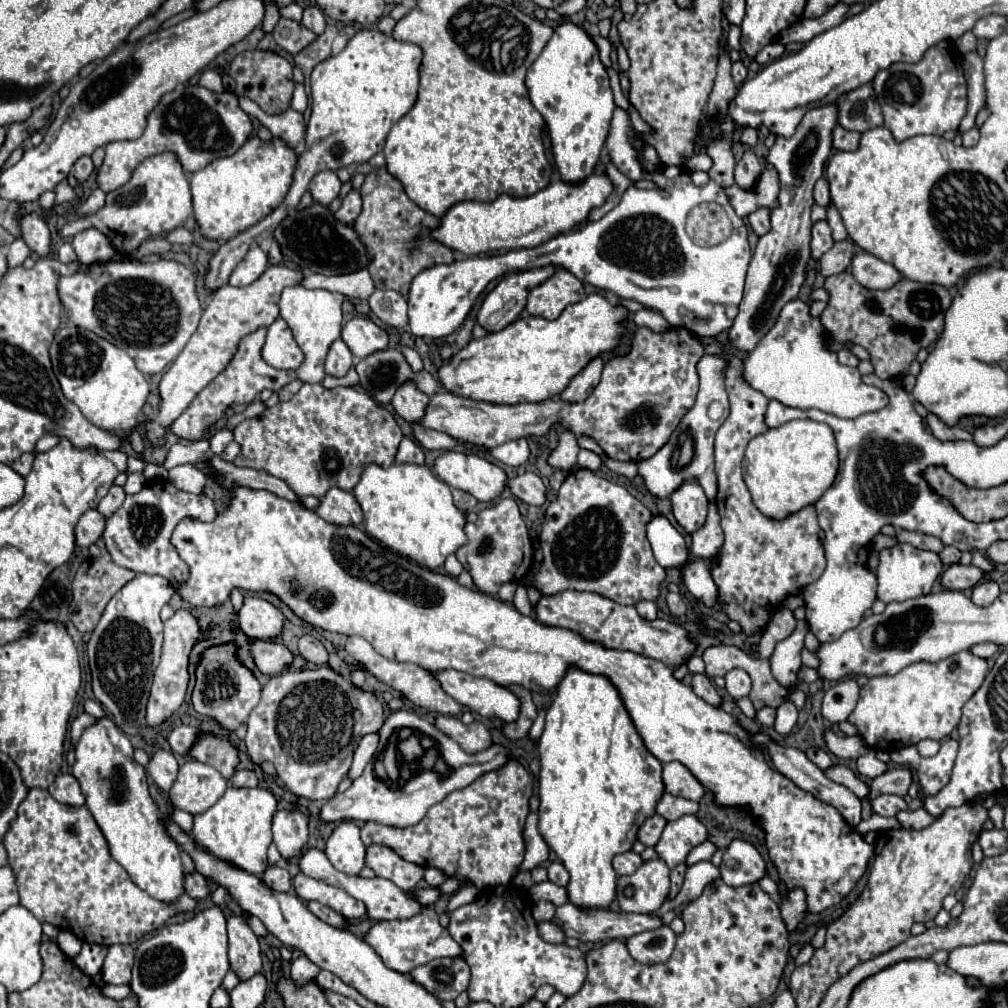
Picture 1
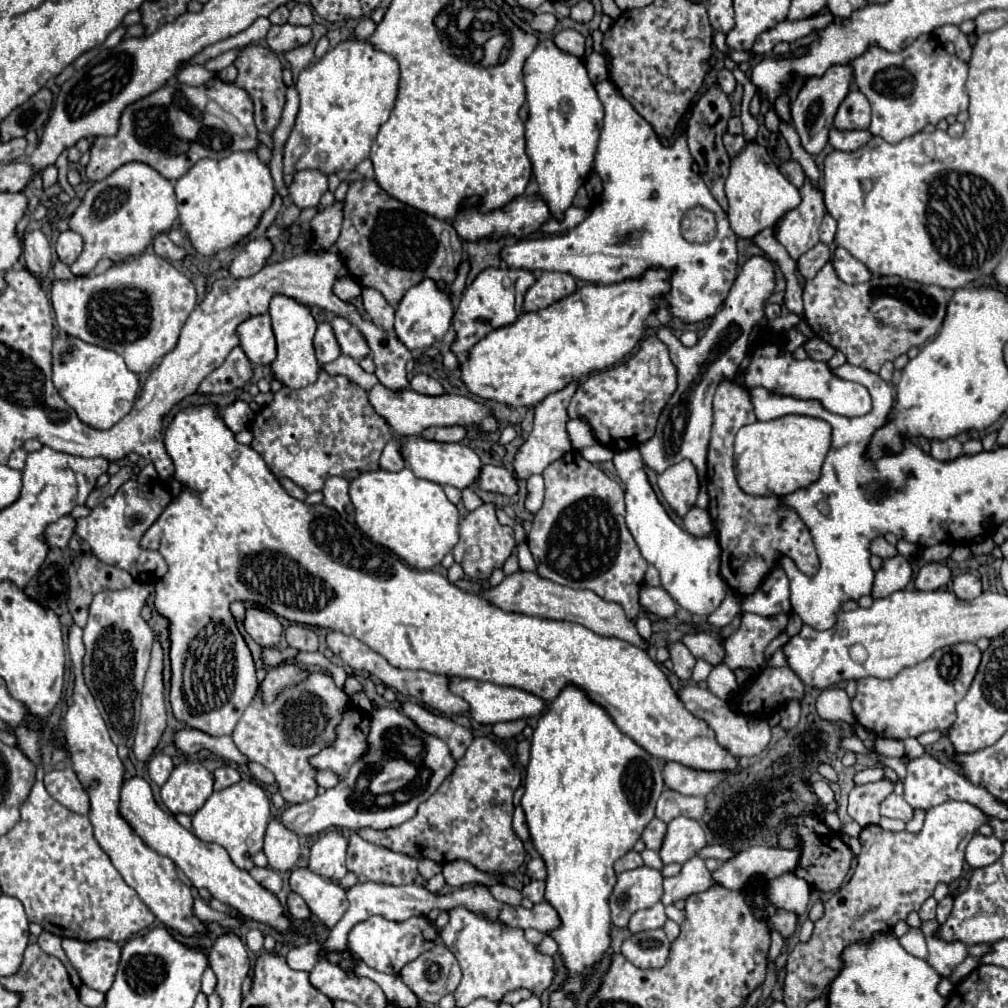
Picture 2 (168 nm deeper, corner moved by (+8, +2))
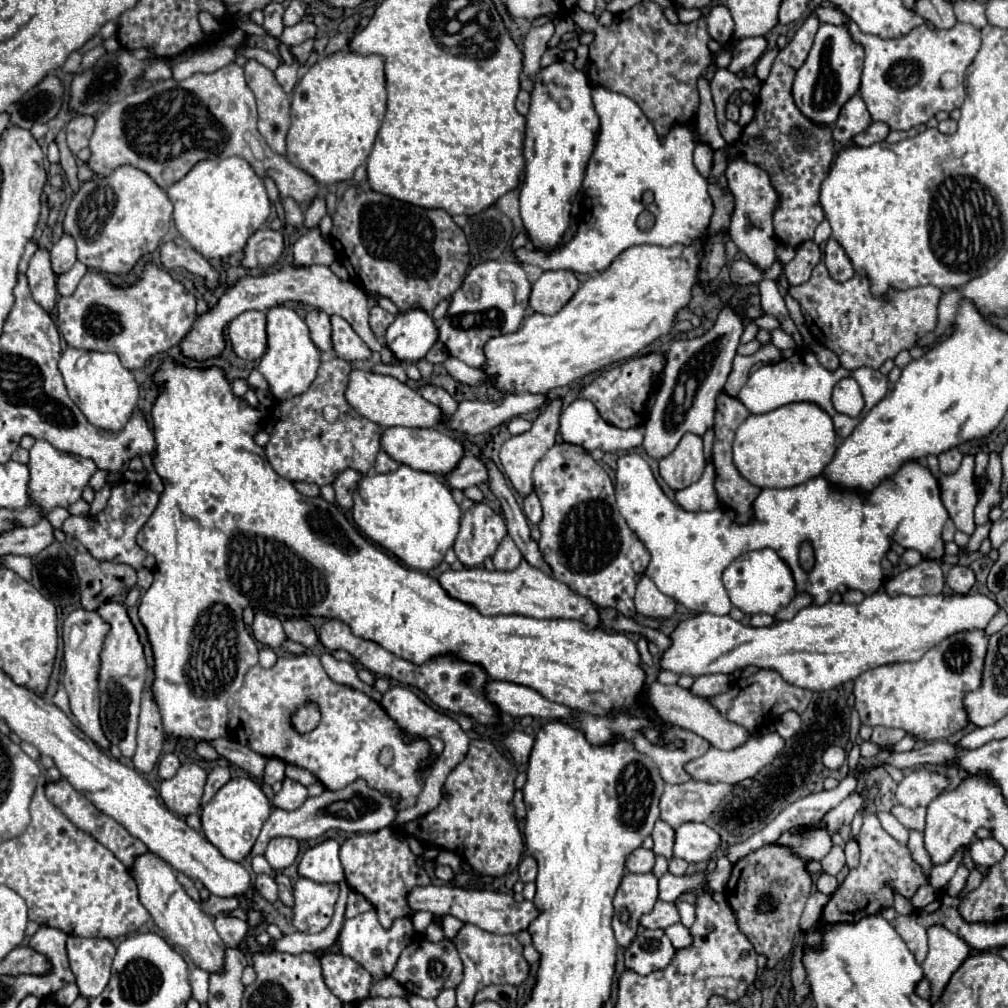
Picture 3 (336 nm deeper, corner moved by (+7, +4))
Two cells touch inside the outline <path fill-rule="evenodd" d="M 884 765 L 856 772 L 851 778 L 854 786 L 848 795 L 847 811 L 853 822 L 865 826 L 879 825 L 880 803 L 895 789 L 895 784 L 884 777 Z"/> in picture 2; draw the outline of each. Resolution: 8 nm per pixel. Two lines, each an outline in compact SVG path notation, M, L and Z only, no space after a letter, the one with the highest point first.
M878 763L874 766L874 768L860 770L860 772L856 772L856 774L854 774L854 776L851 778L851 781L854 782L855 785L864 785L871 782L878 782L879 780L885 778L884 767L884 765Z
M884 778L878 782L854 785L848 795L847 811L853 822L865 826L879 825L880 803L895 789L891 780Z

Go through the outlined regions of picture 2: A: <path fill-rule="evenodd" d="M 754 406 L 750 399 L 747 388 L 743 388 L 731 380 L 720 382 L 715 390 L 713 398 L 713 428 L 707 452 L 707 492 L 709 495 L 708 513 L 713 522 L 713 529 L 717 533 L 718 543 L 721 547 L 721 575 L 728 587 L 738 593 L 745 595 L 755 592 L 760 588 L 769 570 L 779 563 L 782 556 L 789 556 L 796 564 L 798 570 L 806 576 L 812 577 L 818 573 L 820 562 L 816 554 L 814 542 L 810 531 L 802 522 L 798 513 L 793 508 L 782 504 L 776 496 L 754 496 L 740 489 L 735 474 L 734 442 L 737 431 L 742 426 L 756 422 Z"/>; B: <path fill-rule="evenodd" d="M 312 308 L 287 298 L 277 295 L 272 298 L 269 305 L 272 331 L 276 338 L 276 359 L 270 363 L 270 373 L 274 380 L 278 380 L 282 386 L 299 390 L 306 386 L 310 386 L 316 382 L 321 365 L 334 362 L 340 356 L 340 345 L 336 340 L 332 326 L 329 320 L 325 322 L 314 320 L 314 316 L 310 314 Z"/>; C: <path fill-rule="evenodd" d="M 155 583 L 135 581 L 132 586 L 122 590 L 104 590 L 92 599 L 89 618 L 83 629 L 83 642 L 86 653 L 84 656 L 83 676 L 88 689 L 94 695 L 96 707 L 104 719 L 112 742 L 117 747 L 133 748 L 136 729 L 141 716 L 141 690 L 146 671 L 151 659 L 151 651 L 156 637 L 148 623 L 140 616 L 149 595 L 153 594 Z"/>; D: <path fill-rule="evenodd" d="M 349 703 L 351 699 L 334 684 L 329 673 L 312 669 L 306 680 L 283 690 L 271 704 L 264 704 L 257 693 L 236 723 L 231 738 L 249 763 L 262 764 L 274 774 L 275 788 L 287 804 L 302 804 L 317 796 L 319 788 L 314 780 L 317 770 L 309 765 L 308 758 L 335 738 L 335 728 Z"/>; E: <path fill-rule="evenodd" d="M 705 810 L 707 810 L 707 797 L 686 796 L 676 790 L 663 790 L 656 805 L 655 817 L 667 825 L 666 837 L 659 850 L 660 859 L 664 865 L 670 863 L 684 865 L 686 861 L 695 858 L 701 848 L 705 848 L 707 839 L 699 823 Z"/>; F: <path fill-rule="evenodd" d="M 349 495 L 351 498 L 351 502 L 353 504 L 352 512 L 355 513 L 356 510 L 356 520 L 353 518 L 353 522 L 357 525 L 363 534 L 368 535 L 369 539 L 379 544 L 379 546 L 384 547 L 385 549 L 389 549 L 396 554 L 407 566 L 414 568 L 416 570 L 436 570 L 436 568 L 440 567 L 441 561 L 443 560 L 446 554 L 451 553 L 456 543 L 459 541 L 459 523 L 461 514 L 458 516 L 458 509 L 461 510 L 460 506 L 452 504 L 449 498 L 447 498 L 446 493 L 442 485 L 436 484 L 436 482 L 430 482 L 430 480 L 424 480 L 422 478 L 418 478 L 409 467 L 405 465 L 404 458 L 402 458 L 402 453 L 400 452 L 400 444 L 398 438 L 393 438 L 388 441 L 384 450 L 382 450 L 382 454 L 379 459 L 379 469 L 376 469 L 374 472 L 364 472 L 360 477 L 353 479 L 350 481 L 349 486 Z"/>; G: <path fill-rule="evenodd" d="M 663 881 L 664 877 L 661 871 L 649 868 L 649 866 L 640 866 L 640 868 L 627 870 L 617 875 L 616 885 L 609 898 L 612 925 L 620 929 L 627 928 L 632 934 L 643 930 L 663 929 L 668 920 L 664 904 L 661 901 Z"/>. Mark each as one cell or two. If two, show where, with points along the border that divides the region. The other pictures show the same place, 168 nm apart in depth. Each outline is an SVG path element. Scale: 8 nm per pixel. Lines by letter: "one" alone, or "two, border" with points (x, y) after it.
A: one
B: two, border (318, 320), (312, 343), (315, 358), (320, 365)
C: one
D: one
E: two, border (698, 821), (691, 817), (679, 815), (666, 824)
F: two, border (406, 466), (397, 471), (379, 469)
G: two, border (661, 901), (658, 901), (651, 907), (638, 909), (629, 918), (627, 927)

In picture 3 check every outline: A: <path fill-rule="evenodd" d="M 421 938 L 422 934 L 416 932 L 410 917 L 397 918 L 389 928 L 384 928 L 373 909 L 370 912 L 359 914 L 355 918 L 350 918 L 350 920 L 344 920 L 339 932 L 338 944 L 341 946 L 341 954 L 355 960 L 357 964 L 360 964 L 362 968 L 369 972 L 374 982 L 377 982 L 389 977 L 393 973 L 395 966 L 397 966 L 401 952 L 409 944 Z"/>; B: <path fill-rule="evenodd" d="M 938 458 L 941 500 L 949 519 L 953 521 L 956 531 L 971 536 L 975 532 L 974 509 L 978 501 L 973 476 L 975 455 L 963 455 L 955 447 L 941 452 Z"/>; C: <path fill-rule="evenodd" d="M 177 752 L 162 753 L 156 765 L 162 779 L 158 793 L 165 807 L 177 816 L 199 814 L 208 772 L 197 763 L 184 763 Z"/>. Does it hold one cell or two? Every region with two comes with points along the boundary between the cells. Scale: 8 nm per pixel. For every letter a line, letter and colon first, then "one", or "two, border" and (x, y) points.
A: one
B: two, border (964, 455), (955, 471), (940, 475)
C: two, border (181, 761), (174, 774), (162, 780)

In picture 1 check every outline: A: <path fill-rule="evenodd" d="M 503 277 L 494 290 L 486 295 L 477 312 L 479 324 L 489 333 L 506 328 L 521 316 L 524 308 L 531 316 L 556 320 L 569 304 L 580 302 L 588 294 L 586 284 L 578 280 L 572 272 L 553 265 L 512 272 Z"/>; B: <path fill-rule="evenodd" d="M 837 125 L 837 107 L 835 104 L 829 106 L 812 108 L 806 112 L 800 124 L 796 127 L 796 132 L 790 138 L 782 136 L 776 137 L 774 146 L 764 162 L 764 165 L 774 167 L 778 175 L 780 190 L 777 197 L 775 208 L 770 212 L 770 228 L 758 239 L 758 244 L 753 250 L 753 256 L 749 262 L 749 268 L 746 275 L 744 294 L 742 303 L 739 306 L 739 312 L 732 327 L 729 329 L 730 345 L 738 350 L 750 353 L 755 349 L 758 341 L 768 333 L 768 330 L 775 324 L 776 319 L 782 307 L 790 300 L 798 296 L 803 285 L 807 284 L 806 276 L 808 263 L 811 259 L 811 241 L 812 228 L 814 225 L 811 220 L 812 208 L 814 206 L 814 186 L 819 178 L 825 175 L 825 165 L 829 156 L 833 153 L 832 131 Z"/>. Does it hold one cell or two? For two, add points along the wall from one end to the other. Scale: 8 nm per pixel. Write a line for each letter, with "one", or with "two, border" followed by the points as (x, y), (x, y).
A: two, border (557, 267), (551, 275), (526, 296), (525, 307)
B: one

